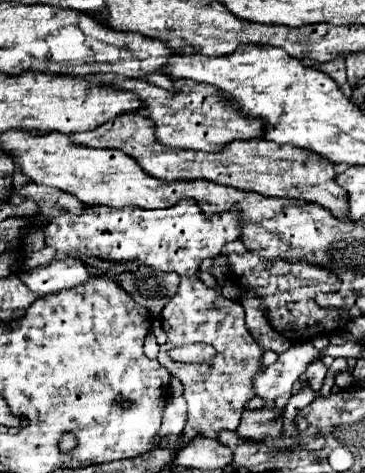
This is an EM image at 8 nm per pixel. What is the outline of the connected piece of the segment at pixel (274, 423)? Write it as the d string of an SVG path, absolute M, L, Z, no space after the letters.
M269 409L245 411L241 425L237 427L239 437L249 437L253 441L263 441L263 437L277 437L283 429L283 415Z

